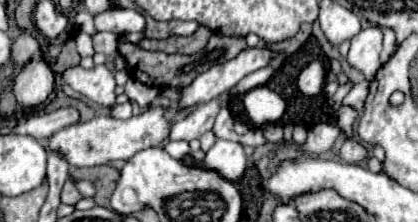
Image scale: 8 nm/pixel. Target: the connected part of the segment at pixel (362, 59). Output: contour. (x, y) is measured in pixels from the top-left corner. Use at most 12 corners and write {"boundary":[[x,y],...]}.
{"boundary":[[365,27],[351,39],[347,61],[367,81],[381,67],[383,27]]}

